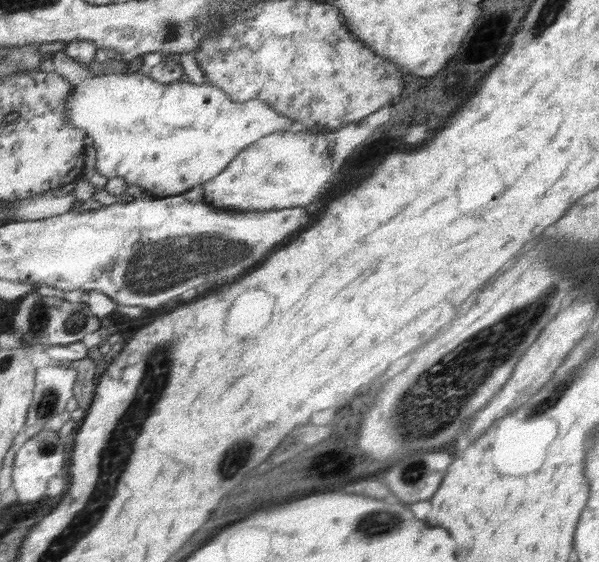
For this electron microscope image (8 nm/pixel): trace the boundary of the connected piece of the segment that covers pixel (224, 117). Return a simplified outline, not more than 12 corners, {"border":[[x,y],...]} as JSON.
{"border":[[146,70],[76,85],[96,170],[150,196],[299,128],[263,100]]}

